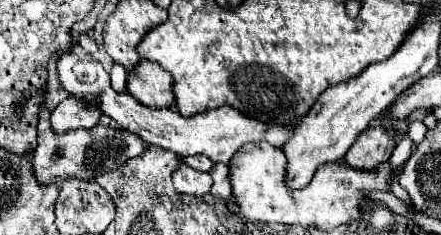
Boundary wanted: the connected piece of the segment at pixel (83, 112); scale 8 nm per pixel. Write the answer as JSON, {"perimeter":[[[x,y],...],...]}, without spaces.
{"perimeter":[[[66,98],[52,110],[52,130],[56,134],[66,134],[78,128],[90,128],[98,124],[100,110],[80,102],[78,98]]]}

